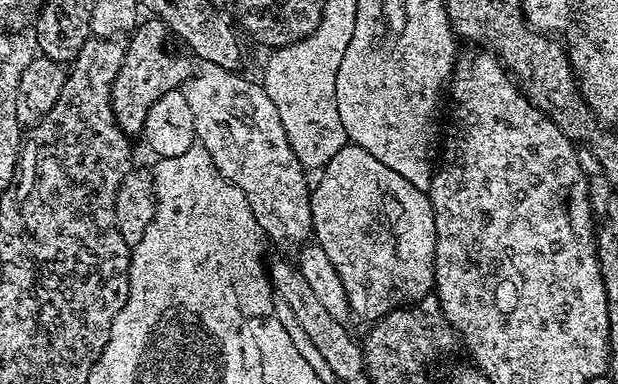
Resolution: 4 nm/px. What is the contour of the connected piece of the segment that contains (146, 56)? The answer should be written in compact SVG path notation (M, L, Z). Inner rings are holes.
M152 17L138 22L137 30L128 36L124 44L125 56L123 65L119 65L119 73L115 77L115 85L111 89L111 109L119 129L130 137L140 136L145 130L147 113L163 93L171 93L184 85L191 74L189 63L181 55L172 55L165 44L167 28L160 19Z

